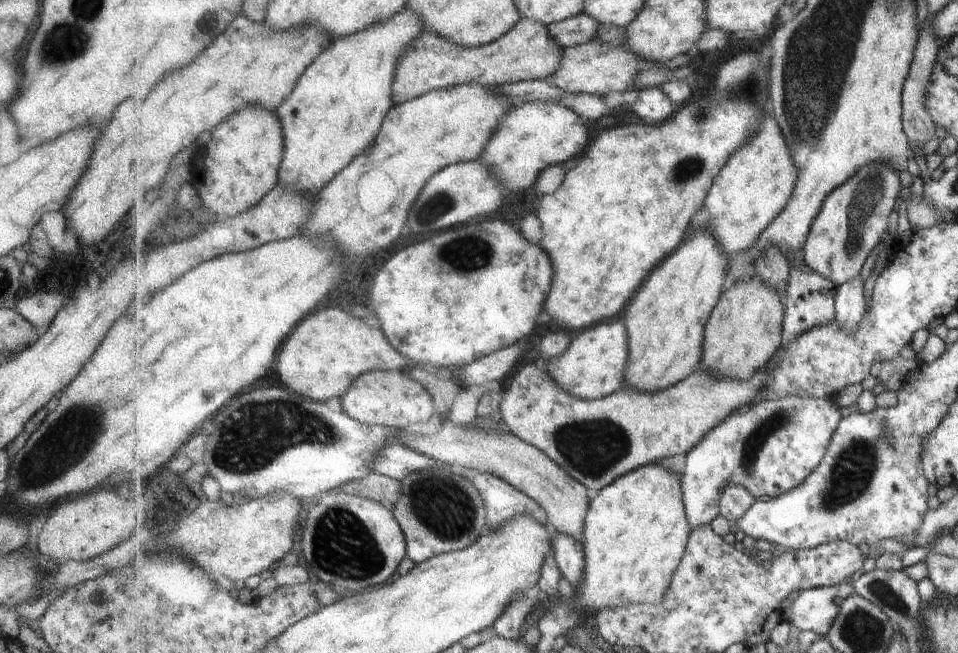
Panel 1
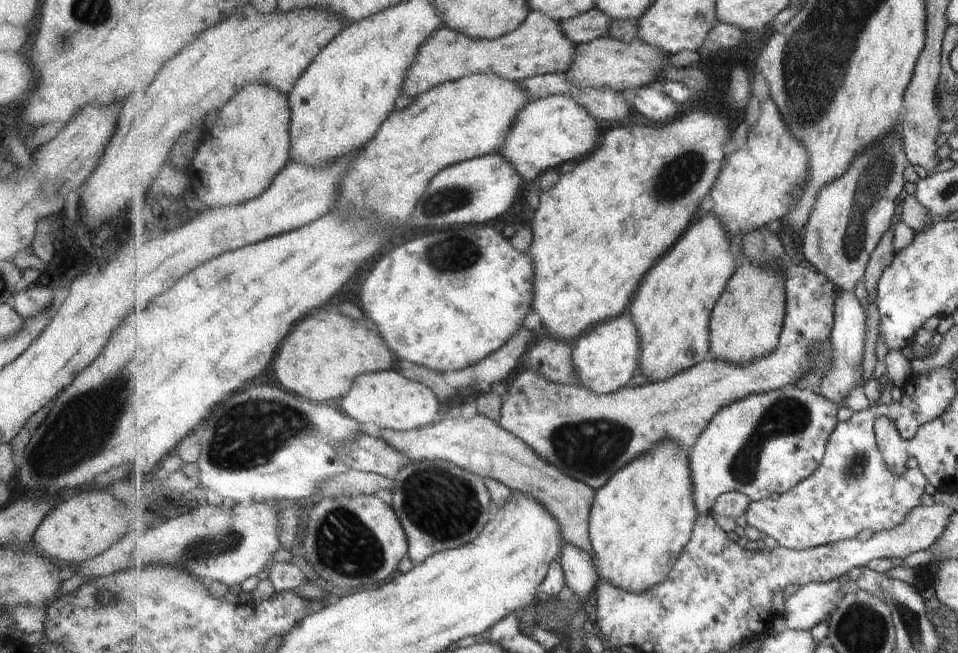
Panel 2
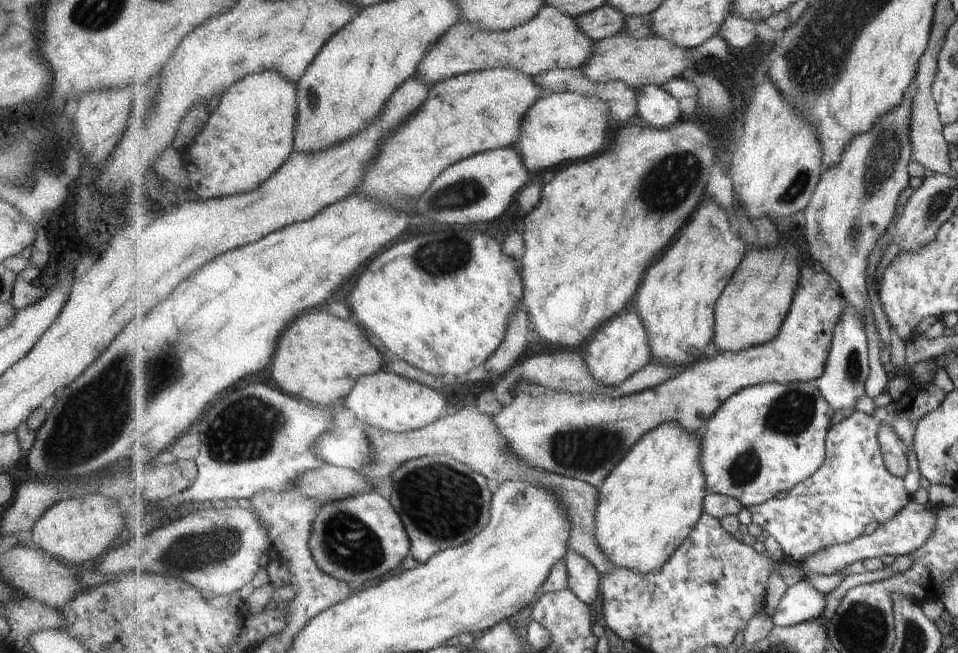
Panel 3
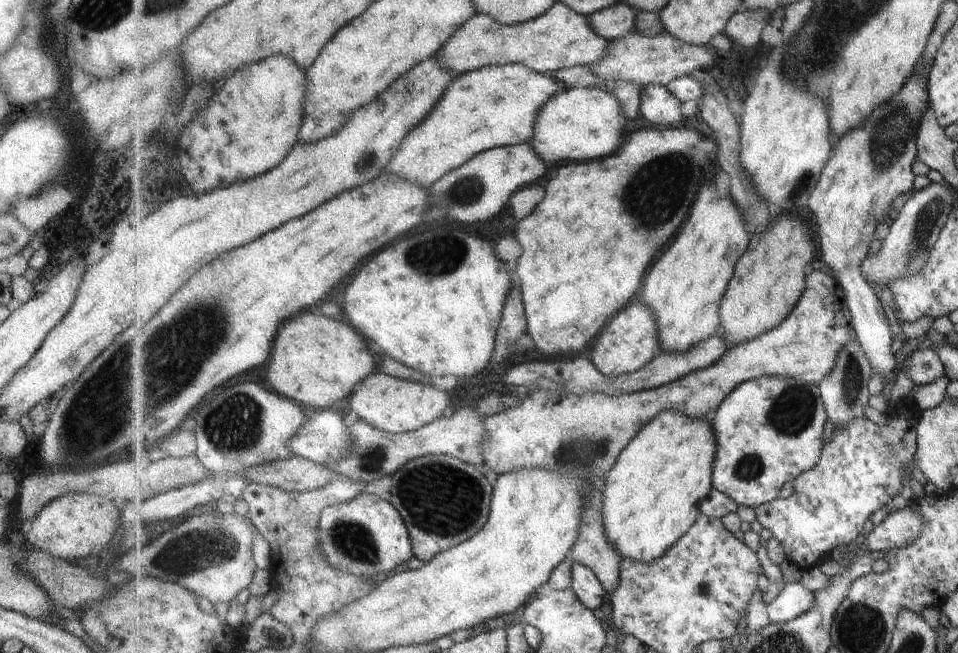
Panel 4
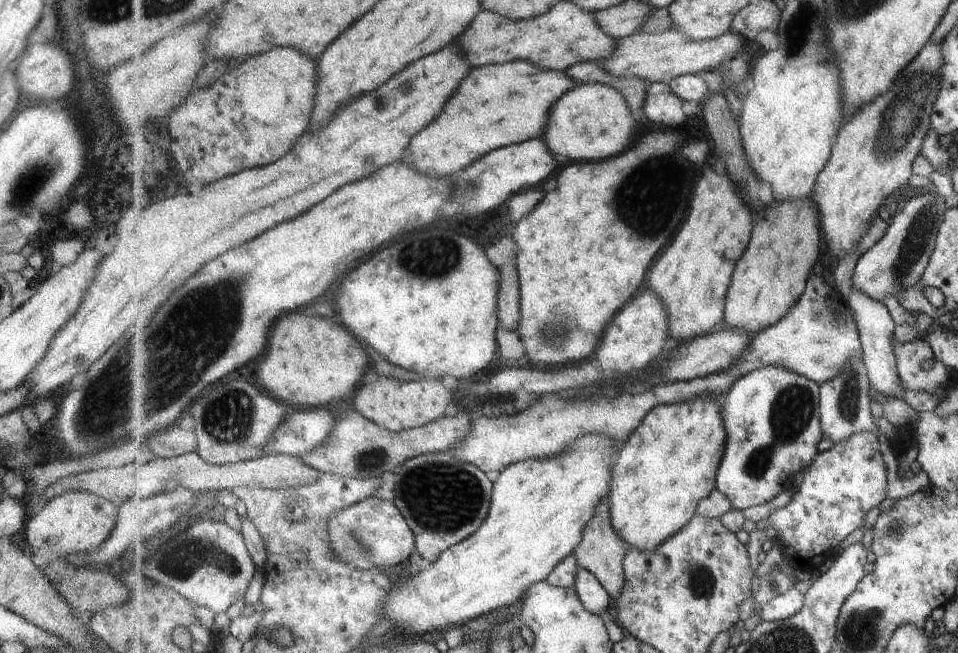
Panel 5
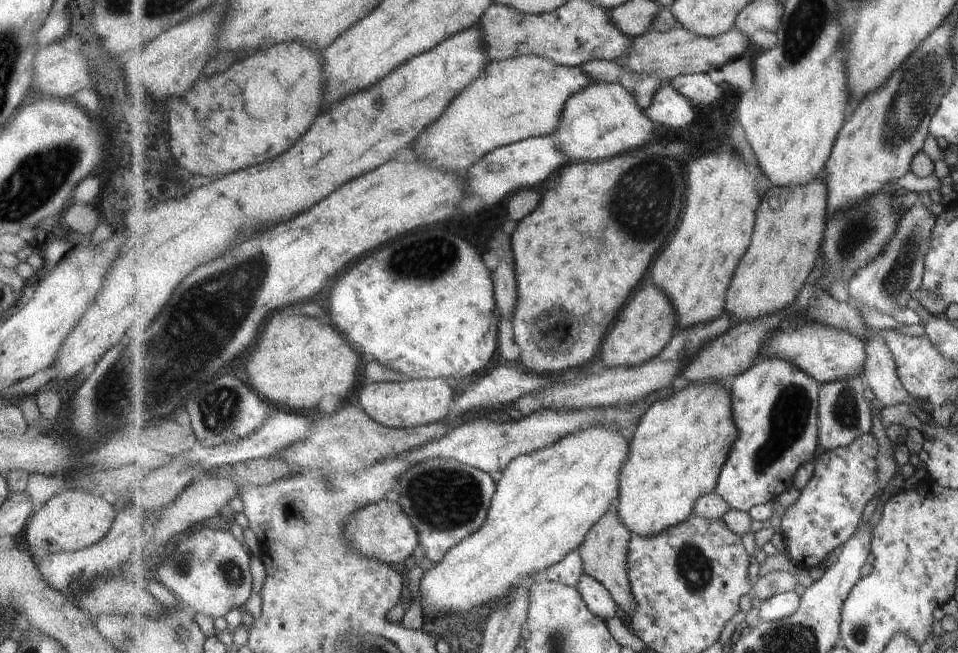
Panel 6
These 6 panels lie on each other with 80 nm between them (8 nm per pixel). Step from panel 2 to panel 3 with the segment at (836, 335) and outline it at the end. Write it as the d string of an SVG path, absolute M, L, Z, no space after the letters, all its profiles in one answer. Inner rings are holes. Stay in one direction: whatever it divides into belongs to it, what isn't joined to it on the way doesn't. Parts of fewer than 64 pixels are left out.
M847 303L847 312L839 320L838 327L835 328L830 358L826 360L826 372L815 382L815 385L821 390L823 397L834 411L841 411L845 415L850 412L852 415L857 411L855 408L857 399L867 396L865 380L869 378L870 374L869 344L867 344L865 328L859 318L859 312Z

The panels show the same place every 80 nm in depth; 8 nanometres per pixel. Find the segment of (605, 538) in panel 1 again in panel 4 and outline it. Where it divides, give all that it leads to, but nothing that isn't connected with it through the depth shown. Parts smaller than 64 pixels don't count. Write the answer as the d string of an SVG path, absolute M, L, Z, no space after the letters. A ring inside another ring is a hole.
M675 411L662 412L661 415L656 416L646 427L642 428L642 431L634 438L630 446L622 452L621 456L618 458L618 463L604 476L603 482L601 483L604 492L602 508L603 524L607 538L614 546L614 549L623 558L631 559L638 563L653 564L661 559L662 556L665 555L675 543L678 543L679 539L682 539L683 536L694 527L694 524L698 522L703 499L706 499L714 488L712 483L712 472L716 453L716 438L710 419L712 419L711 416L709 416L707 420L692 419L687 415L681 415Z

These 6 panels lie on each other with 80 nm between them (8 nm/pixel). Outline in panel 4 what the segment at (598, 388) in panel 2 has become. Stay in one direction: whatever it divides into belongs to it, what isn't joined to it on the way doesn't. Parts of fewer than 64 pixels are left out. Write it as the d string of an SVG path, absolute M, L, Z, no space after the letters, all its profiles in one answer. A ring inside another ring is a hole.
M641 302L631 304L606 324L598 339L589 346L586 355L605 376L618 377L634 373L646 367L659 352L662 352L658 334L658 324L651 308L647 308Z

